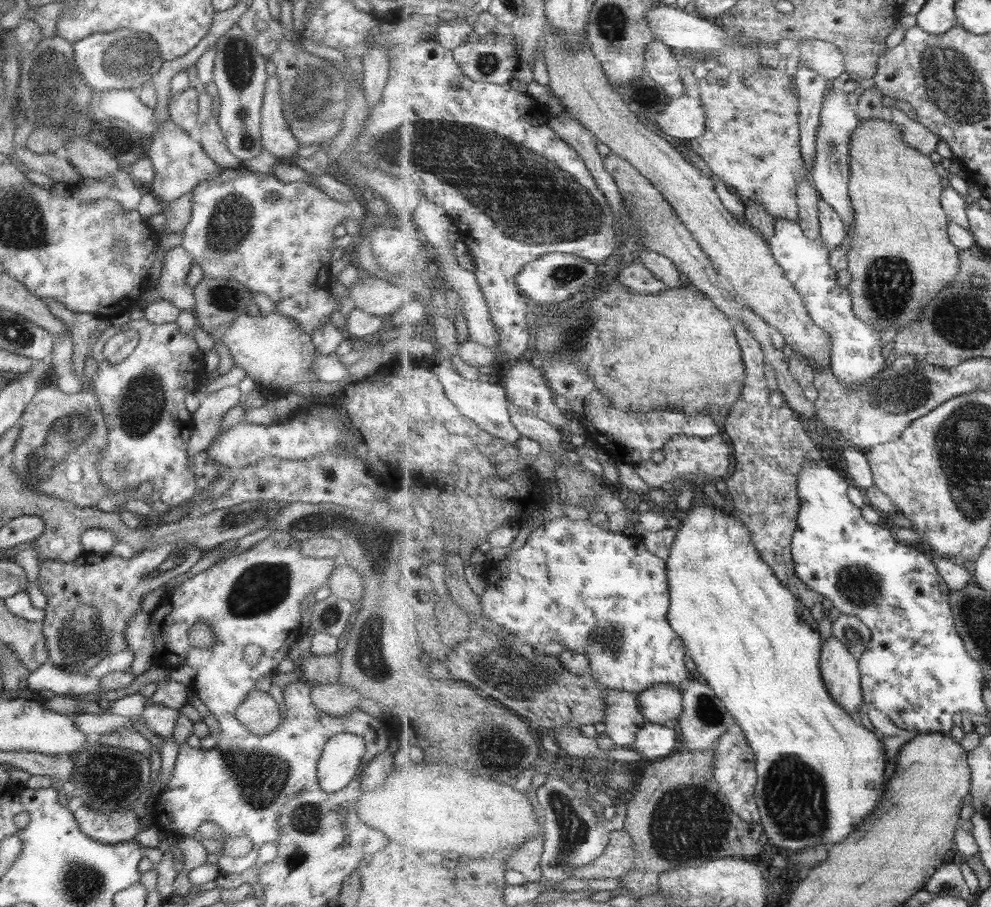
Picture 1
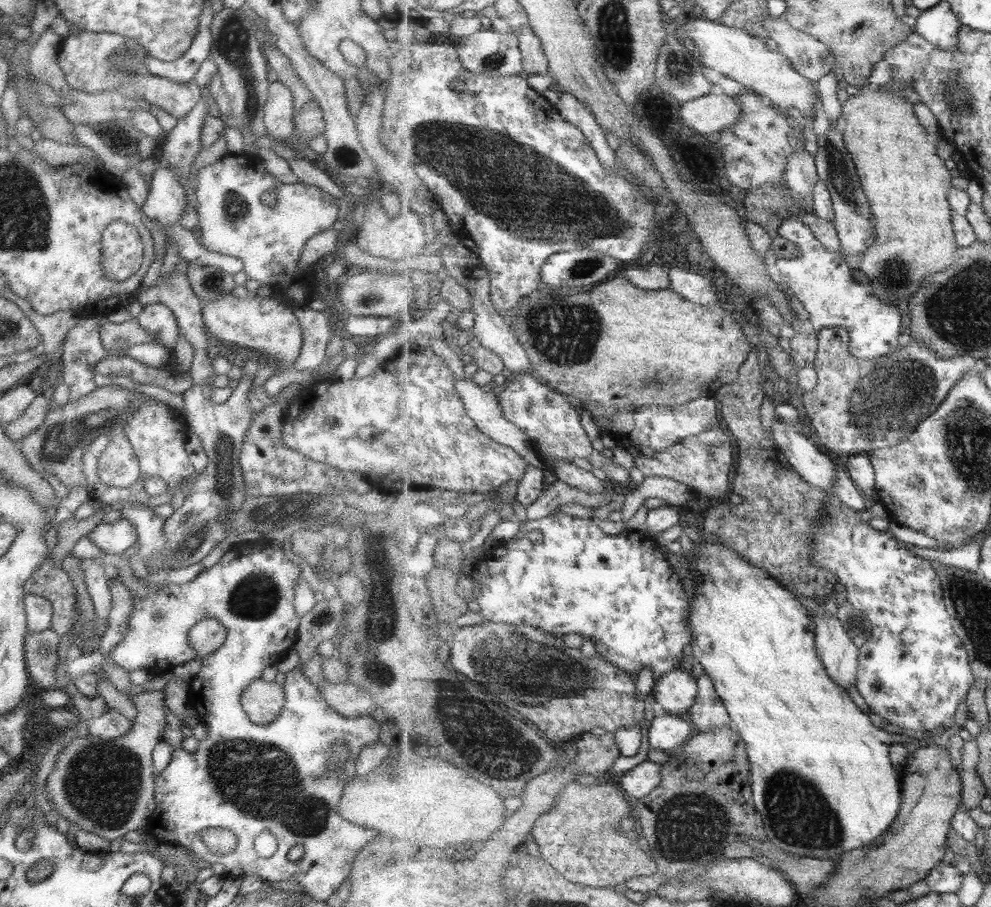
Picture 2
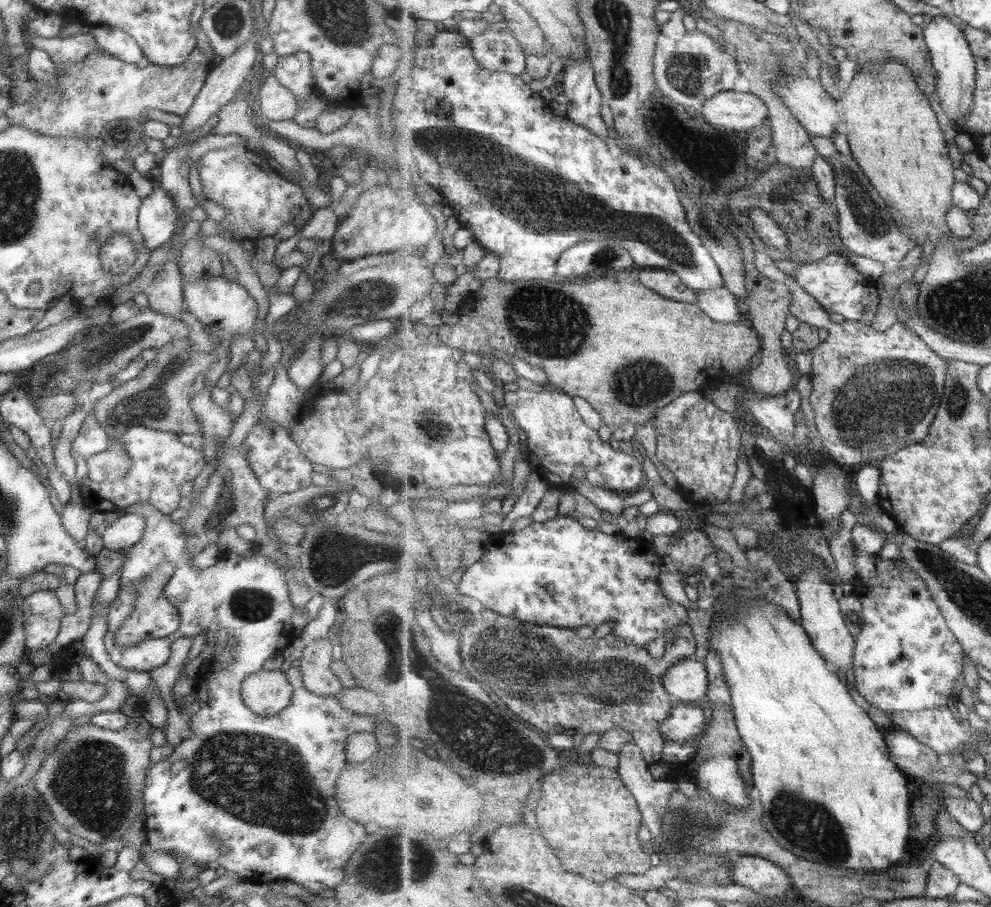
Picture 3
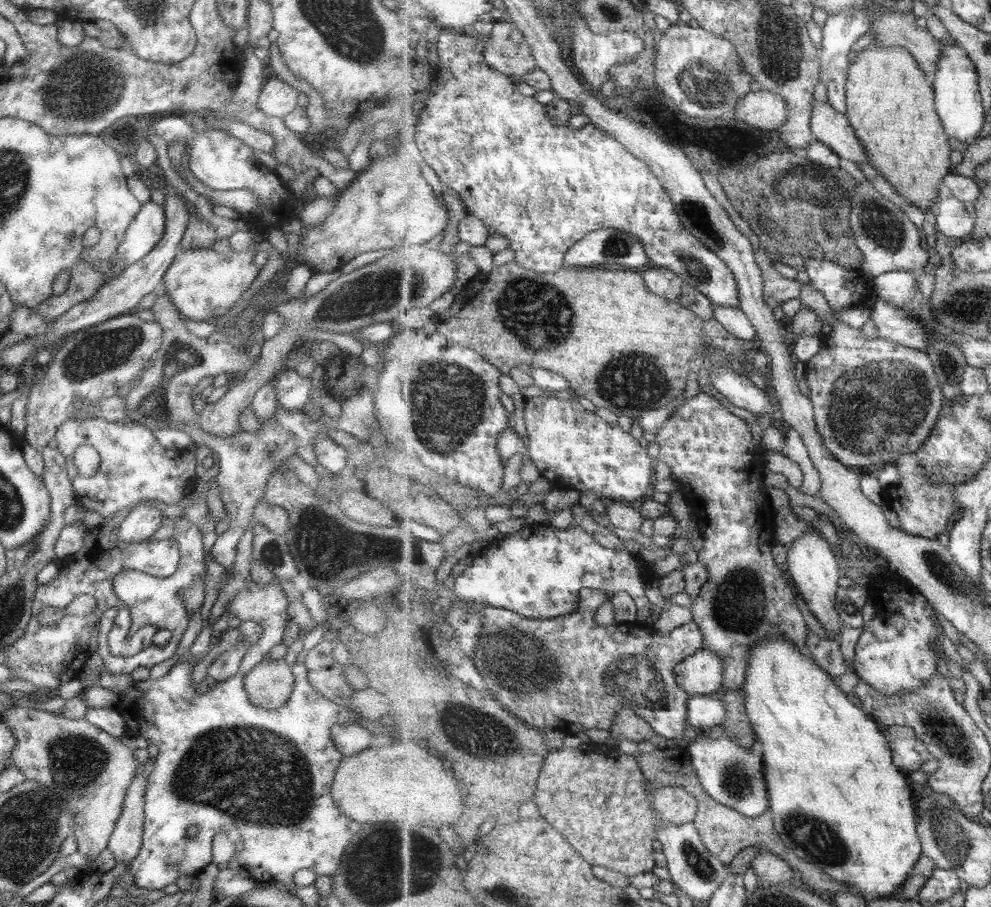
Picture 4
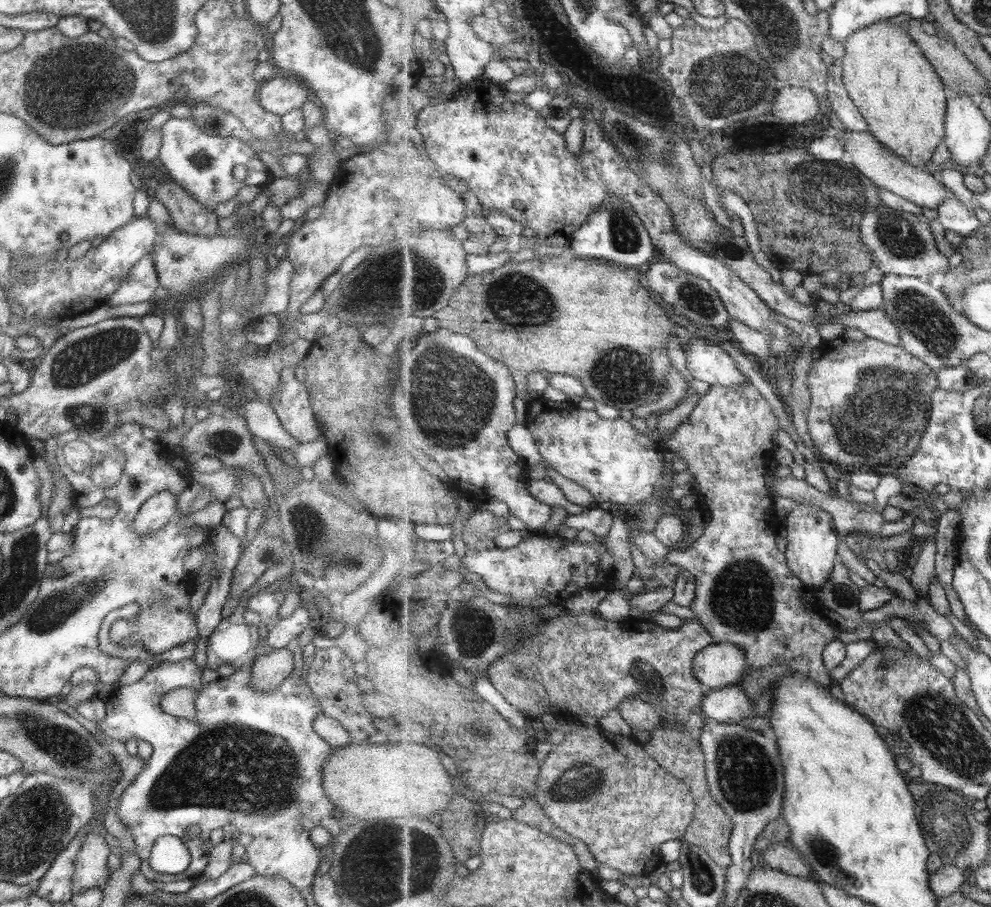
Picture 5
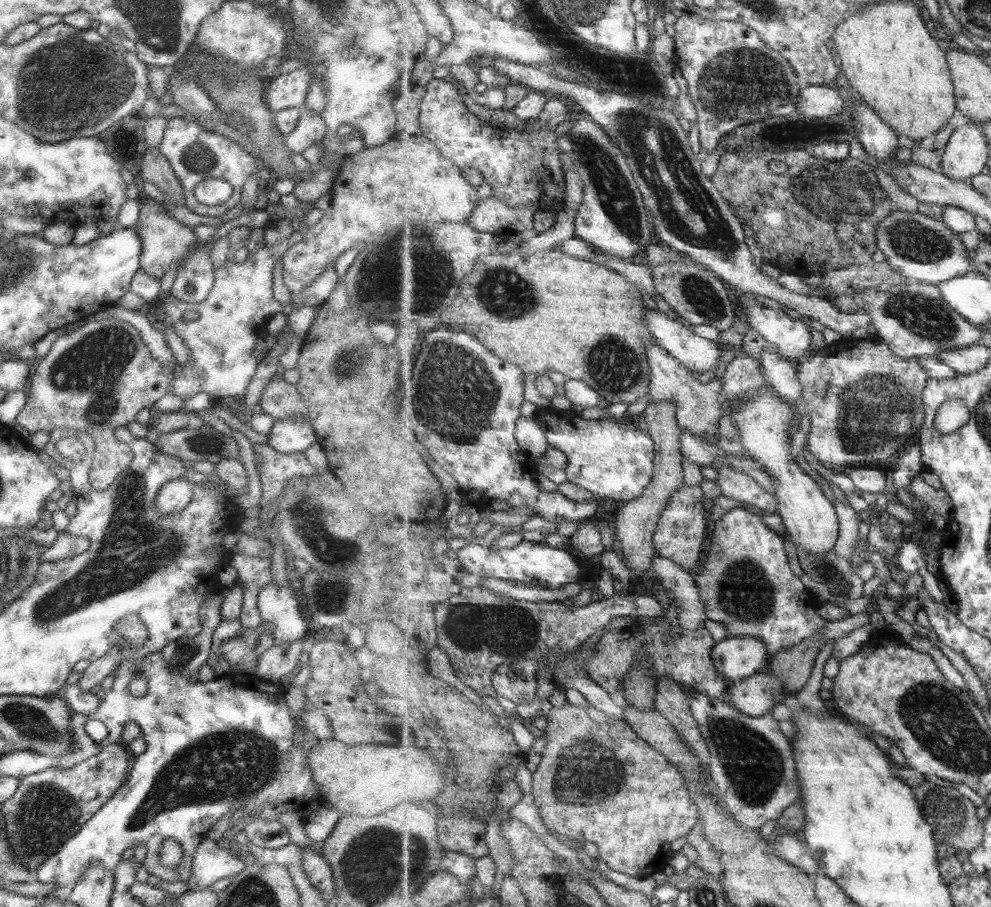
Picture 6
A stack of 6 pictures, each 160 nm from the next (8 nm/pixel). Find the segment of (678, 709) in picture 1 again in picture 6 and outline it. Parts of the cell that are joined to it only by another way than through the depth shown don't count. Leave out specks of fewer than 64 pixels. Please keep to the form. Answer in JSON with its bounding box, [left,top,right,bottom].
[712,636,769,682]

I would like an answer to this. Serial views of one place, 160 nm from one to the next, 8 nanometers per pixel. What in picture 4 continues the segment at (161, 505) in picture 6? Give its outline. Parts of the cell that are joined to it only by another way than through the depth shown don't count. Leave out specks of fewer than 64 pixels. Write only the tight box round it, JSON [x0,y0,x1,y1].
[117,505,163,543]

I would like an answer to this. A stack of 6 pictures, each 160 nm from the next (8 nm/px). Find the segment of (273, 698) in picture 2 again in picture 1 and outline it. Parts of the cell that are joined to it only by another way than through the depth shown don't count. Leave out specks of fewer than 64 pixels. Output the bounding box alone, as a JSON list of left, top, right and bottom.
[235,689,280,736]

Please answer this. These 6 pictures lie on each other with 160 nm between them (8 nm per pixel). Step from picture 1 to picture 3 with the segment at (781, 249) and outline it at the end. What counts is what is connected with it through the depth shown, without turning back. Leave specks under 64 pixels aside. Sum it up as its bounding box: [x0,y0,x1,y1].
[792,253,879,325]

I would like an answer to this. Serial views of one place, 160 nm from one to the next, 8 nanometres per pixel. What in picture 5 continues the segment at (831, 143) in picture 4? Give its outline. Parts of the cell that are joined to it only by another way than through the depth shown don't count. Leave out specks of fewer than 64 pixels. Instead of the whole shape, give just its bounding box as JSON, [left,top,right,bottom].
[842,128,953,209]

